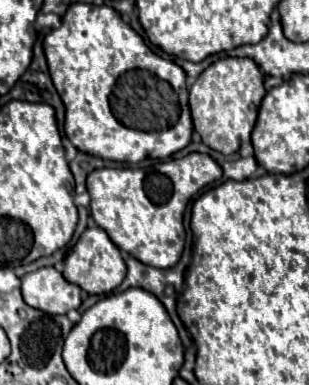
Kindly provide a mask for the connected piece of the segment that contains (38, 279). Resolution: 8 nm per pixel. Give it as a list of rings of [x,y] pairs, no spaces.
[[[54,267],[26,273],[22,277],[22,297],[30,307],[48,315],[68,313],[70,309],[78,309],[82,303],[80,287],[68,283]]]

